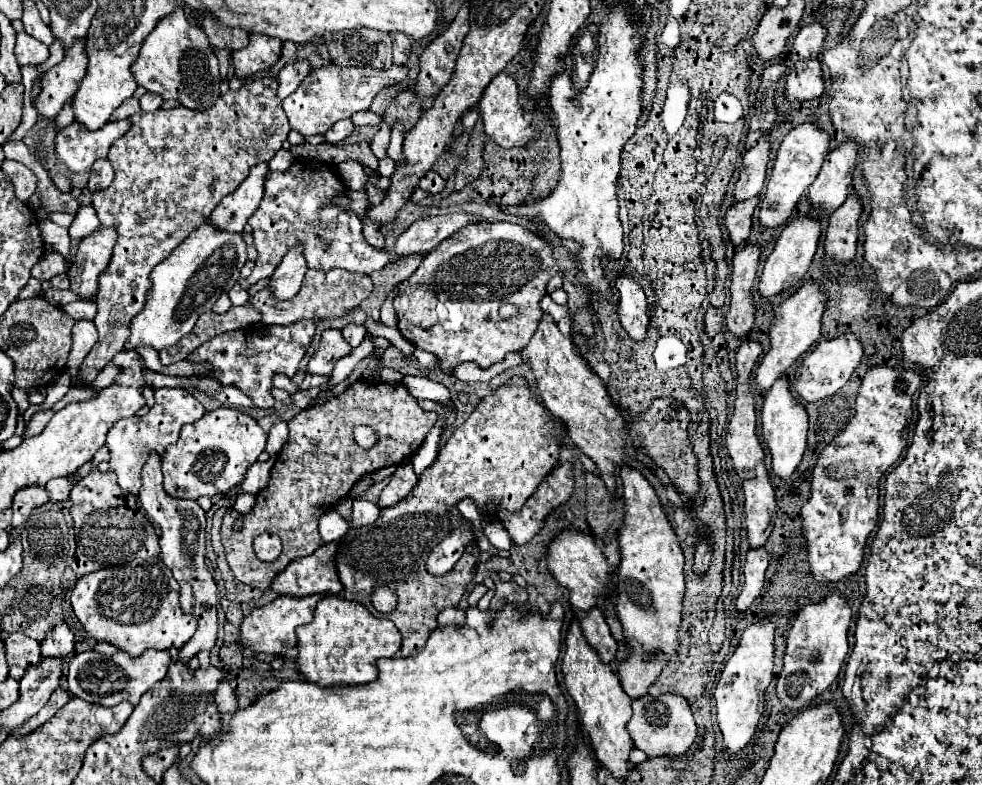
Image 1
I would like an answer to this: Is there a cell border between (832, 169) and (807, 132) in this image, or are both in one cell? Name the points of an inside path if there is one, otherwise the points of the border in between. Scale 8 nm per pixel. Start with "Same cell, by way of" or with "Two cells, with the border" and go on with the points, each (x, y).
Two cells, with the border (806, 196), (808, 187), (816, 180), (826, 155), (830, 151)

